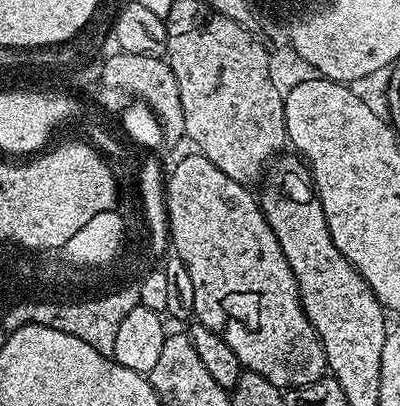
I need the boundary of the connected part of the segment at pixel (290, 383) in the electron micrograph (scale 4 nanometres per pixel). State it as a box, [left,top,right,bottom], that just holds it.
[166,152,326,388]

